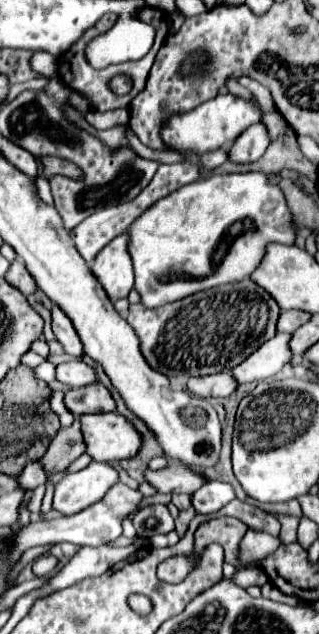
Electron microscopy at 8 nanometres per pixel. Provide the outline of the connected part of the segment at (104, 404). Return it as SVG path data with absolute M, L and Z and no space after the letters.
M99 382L67 392L65 394L65 404L75 416L115 412L115 400L113 400L111 392Z

